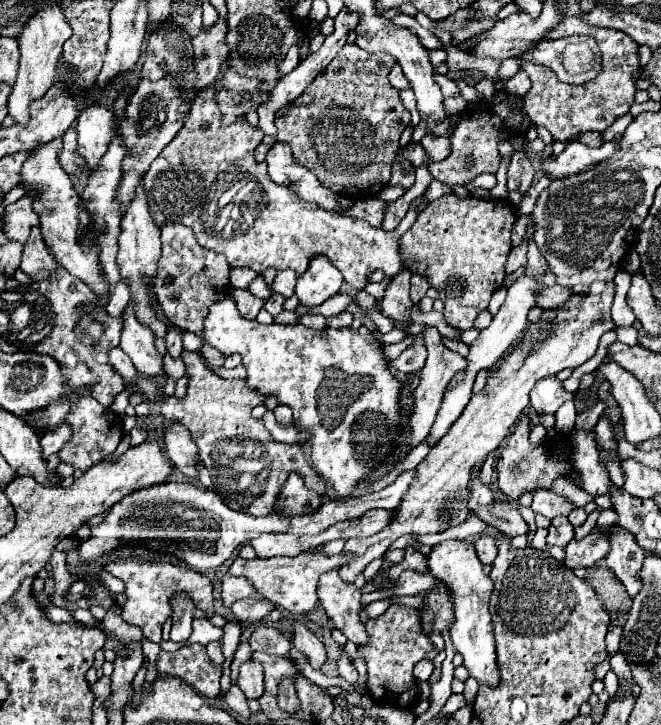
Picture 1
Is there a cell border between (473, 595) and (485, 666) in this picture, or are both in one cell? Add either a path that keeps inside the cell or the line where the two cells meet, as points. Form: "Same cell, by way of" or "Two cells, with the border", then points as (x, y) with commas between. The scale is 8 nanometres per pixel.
Same cell, by way of (472, 617), (464, 640)

